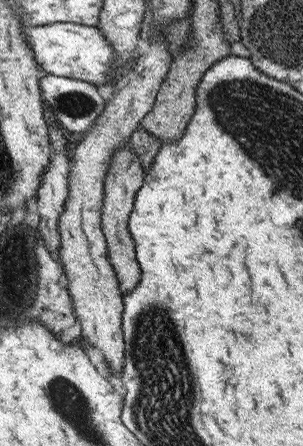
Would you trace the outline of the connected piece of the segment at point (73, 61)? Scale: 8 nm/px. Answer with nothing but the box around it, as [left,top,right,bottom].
[23,23,138,86]

